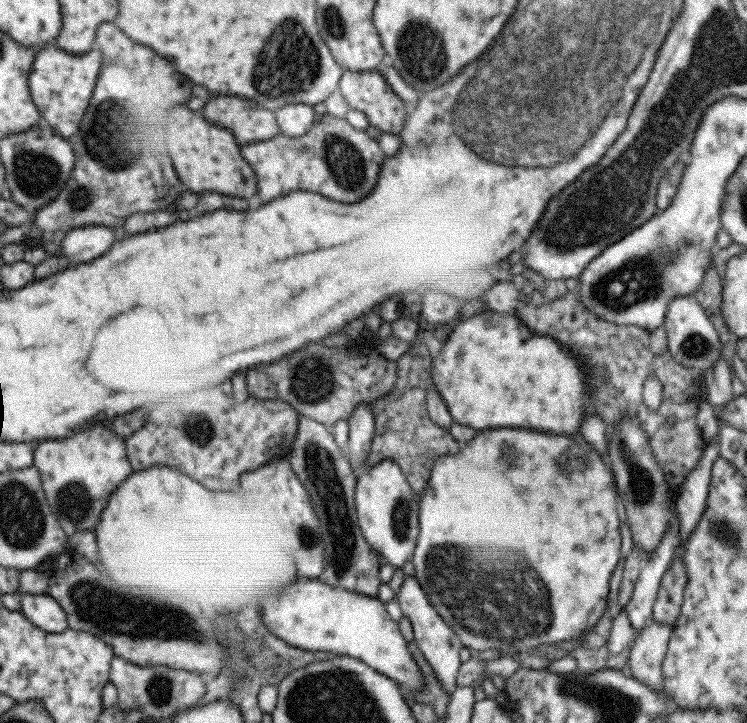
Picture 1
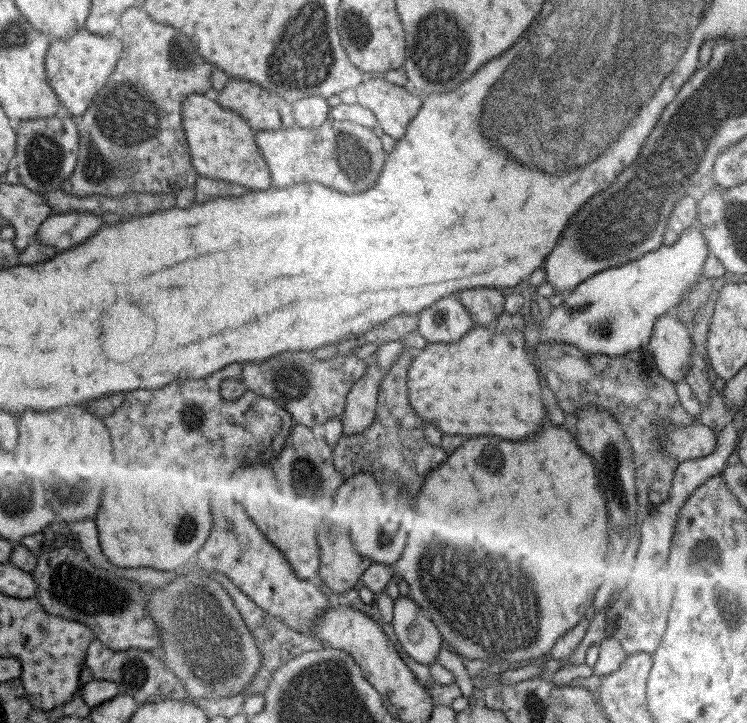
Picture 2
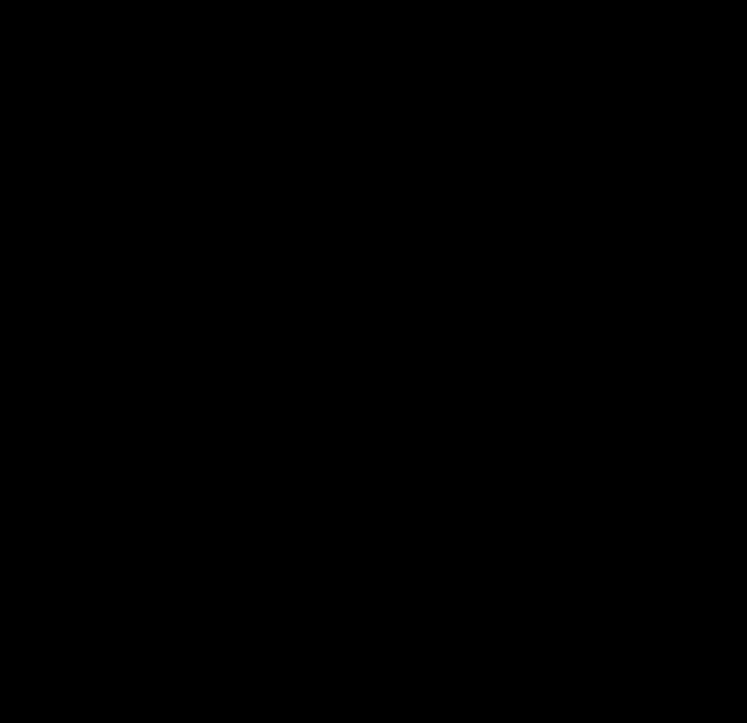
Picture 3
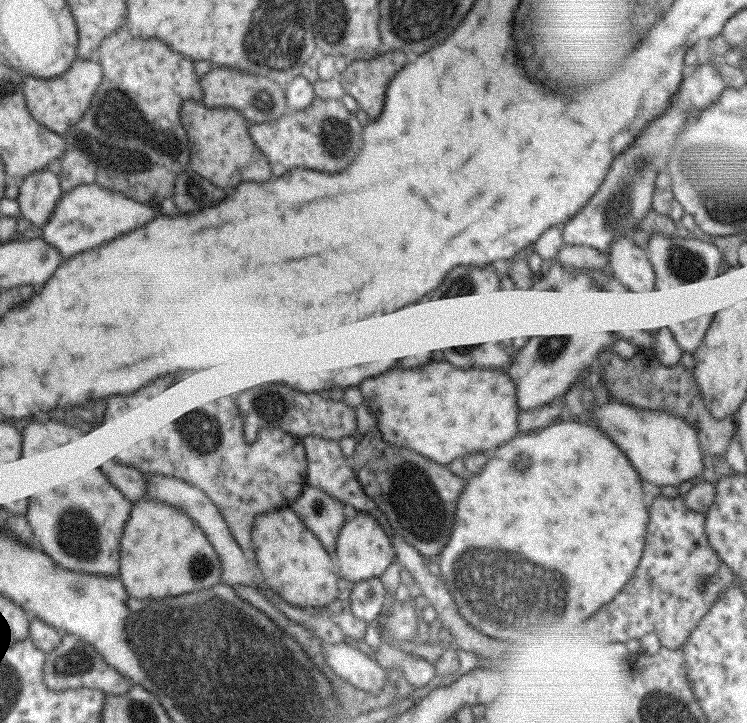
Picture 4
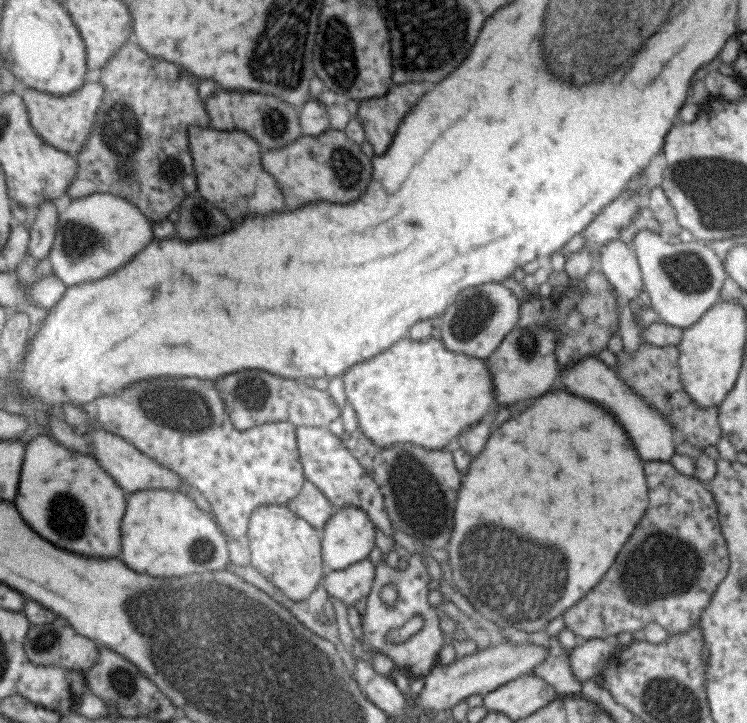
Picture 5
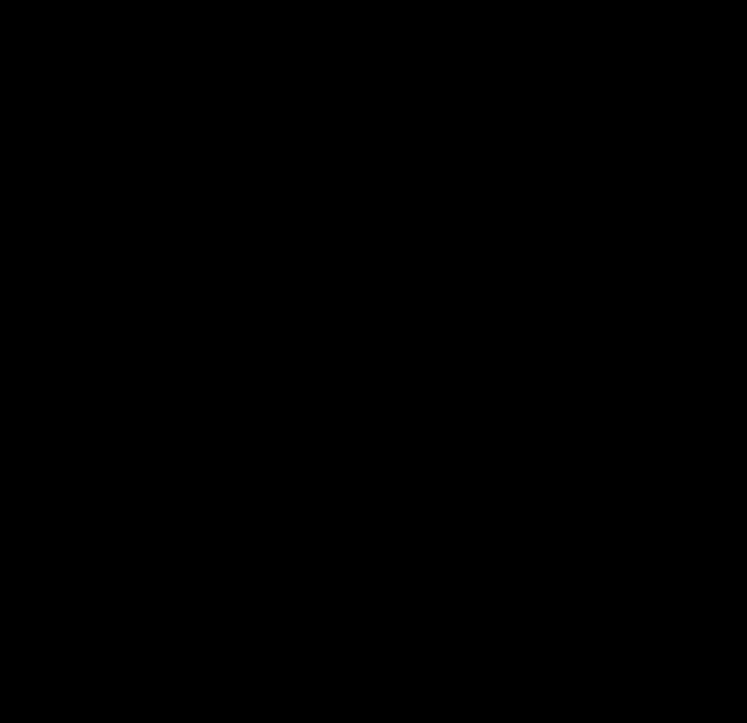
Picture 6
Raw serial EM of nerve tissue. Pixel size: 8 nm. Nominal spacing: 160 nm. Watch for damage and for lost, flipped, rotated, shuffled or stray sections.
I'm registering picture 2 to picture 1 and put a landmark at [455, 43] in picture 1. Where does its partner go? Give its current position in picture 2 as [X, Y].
[474, 50]

